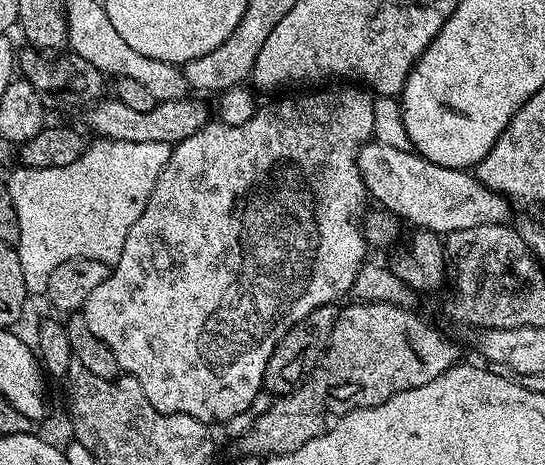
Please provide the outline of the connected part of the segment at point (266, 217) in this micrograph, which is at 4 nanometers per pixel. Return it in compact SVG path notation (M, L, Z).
M341 87L345 88L333 88L330 92L309 92L306 96L289 96L286 100L275 101L274 104L262 103L253 116L247 118L247 122L243 122L243 126L227 126L220 122L210 122L205 125L203 130L191 134L191 138L183 138L183 142L172 145L167 166L163 166L163 170L147 198L147 206L143 210L143 214L139 214L139 218L135 218L135 226L131 226L131 230L127 230L127 242L123 242L123 254L119 254L116 264L112 265L109 276L103 278L103 282L92 294L87 294L87 302L83 309L83 315L91 334L95 334L95 338L103 338L103 342L107 342L107 346L111 346L111 354L115 354L121 372L137 379L139 386L143 386L143 394L147 398L147 402L151 402L151 406L155 406L155 410L167 414L190 416L196 420L202 420L204 424L210 426L216 426L220 420L233 420L236 416L243 415L256 402L257 395L262 395L267 362L271 358L271 350L275 350L275 346L279 346L279 338L283 338L283 334L287 334L287 330L291 330L291 326L295 326L295 322L307 318L307 314L311 314L311 310L321 308L324 304L340 301L340 296L352 289L361 265L367 260L367 256L365 256L367 241L363 231L363 217L367 212L367 207L365 208L367 191L357 165L357 149L373 140L375 110L373 109L374 97L364 87Z

